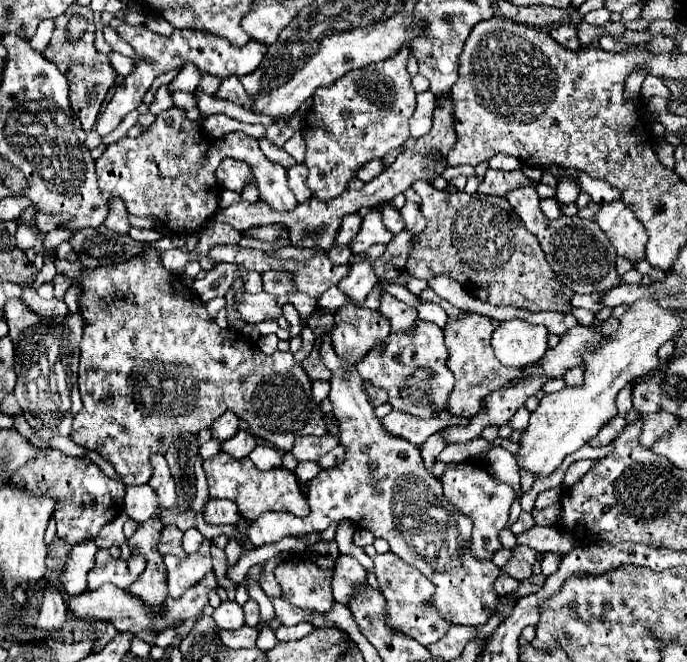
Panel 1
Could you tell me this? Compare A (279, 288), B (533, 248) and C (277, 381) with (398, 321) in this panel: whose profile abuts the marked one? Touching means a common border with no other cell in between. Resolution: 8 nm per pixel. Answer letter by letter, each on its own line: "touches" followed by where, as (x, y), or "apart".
A: apart
B: apart
C: apart

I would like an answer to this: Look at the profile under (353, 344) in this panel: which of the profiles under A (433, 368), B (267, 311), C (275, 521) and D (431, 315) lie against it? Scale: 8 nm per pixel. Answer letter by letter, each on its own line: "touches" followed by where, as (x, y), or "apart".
A: touches (365, 356)
B: apart
C: touches (340, 357)
D: apart

